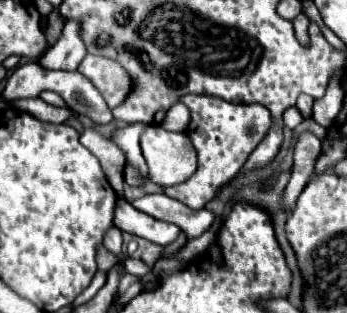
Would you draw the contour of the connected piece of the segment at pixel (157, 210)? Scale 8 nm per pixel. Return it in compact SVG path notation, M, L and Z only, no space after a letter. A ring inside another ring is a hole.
M147 194L139 200L135 200L133 206L153 218L165 218L167 222L181 226L187 240L199 238L205 230L209 230L209 226L215 220L215 216L209 210L205 210L205 208L193 210L193 208L185 206L183 202L169 198L167 194Z

